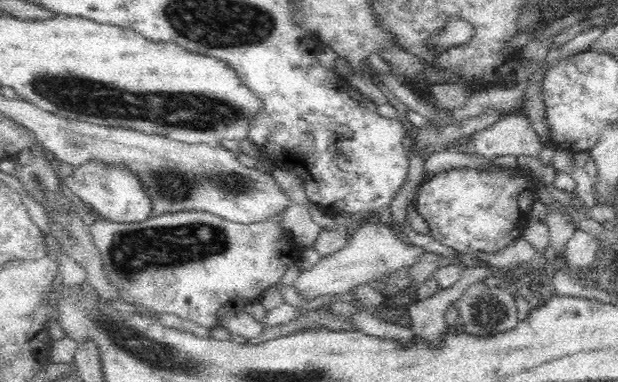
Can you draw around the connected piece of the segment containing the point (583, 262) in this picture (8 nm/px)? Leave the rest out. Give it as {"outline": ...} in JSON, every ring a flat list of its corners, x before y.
{"outline":[[576,228,566,243,566,254,563,254,561,261,585,270,595,263,600,251,595,236]]}

